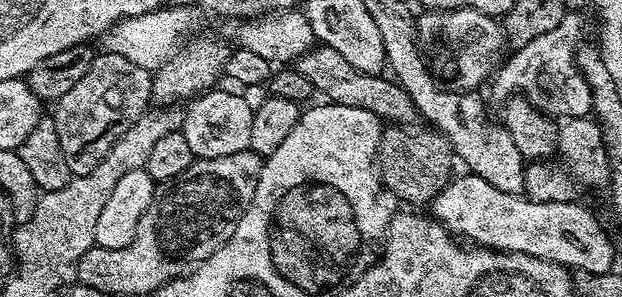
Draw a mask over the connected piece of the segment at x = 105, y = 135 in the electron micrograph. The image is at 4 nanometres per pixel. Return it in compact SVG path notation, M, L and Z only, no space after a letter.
M96 52L91 66L80 80L59 101L54 102L53 120L57 139L61 139L61 151L65 155L65 167L72 177L84 177L109 155L113 143L137 123L142 113L152 104L152 70L137 67L121 55Z

